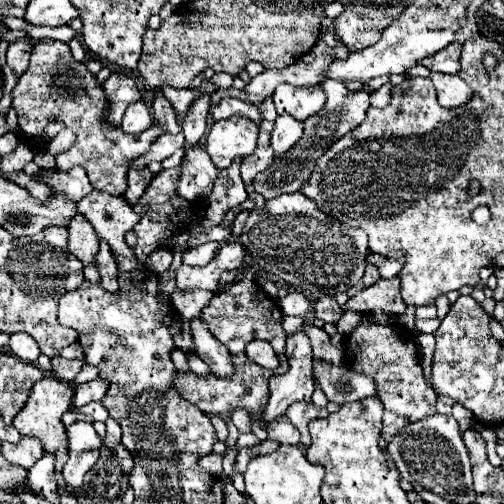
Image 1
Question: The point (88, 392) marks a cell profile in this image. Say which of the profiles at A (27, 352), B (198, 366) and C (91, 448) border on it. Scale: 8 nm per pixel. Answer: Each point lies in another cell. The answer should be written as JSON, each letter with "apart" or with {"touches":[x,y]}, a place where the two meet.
{"A":"apart","B":"apart","C":"apart"}

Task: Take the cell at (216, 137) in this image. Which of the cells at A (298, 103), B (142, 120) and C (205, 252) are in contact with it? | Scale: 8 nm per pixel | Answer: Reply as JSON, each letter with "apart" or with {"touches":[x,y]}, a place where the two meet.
{"A":"apart","B":"apart","C":"apart"}

